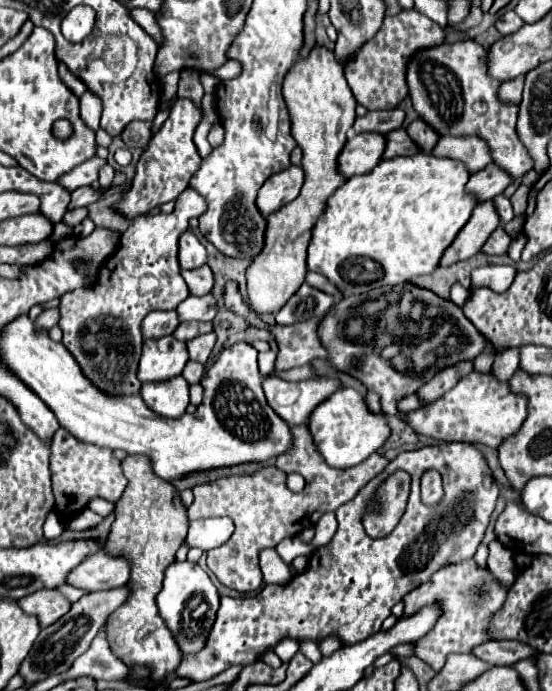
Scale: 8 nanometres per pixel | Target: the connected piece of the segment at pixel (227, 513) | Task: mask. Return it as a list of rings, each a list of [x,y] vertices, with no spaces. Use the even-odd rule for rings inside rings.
[[[307,425],[291,427],[291,437],[293,441],[289,451],[285,451],[285,455],[277,457],[275,461],[279,469],[261,467],[253,475],[229,475],[191,487],[195,501],[191,507],[187,507],[189,521],[205,517],[229,517],[231,521],[235,521],[235,533],[231,535],[231,539],[221,547],[207,551],[209,569],[223,585],[235,591],[251,593],[261,587],[263,579],[259,569],[259,553],[265,547],[275,547],[279,541],[299,535],[307,527],[315,527],[323,513],[337,511],[389,463],[385,455],[375,453],[375,463],[359,463],[351,469],[333,469],[323,461],[323,457],[315,449]],[[293,471],[303,475],[305,479],[305,489],[301,491],[301,495],[289,491],[285,483],[287,473]]]

